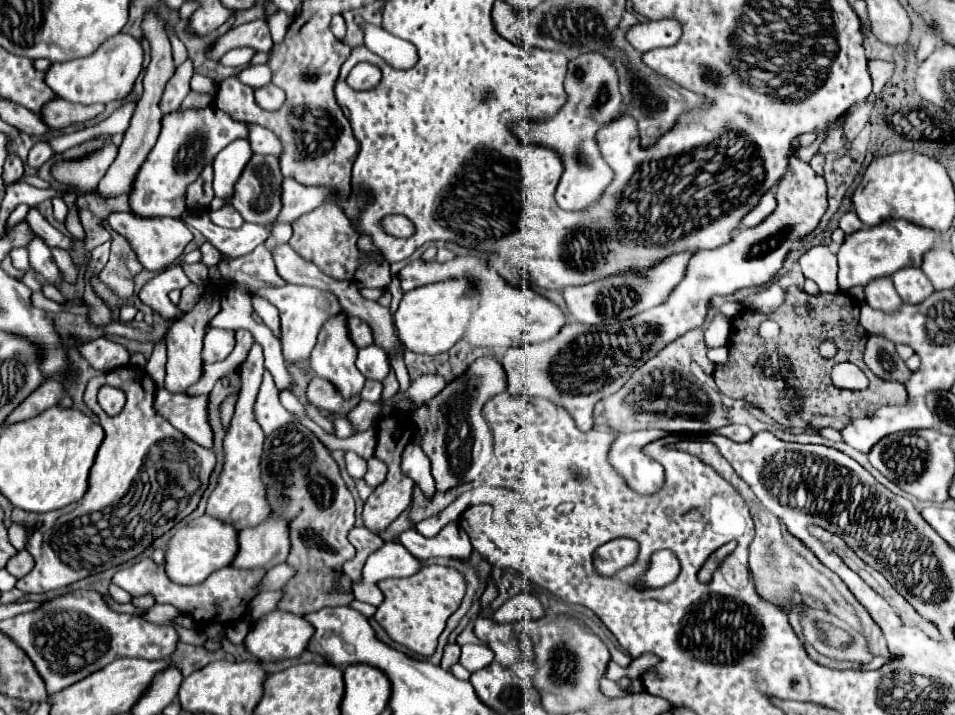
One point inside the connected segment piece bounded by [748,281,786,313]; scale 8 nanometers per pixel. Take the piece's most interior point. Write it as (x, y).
(771, 298)

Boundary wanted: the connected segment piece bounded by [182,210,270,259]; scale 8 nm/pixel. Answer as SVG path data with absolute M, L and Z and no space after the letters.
M186 210L182 219L198 229L224 257L236 259L242 255L248 255L250 251L254 251L256 245L260 245L262 241L268 239L268 227L256 227L254 223L244 223L240 229L224 229L224 227L216 226L210 221L208 211L204 213L192 213Z

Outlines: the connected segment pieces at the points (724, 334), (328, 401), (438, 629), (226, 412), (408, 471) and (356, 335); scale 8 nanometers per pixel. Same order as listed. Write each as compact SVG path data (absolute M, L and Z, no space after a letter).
M714 317L706 327L706 345L726 345L730 335L730 321L726 317Z
M314 377L310 383L308 383L308 389L306 389L306 397L318 407L318 409L324 409L328 413L336 413L336 415L346 415L350 413L362 399L356 395L352 399L344 399L336 387L322 379L322 377Z
M428 565L406 579L380 581L384 601L378 605L374 619L380 623L380 627L388 633L392 641L416 651L418 655L430 657L436 651L438 635L444 631L446 619L458 609L464 597L464 587L464 577L456 569L440 565Z
M230 395L230 397L226 397L226 399L220 403L220 421L222 421L224 431L228 431L228 427L230 427L230 419L232 419L232 415L234 415L236 401L238 401L238 395Z
M410 443L404 449L404 455L402 455L402 471L404 471L404 475L408 475L424 491L424 495L428 499L436 493L434 479L430 475L430 463L428 463L428 457L424 455L424 451L420 449L420 445Z
M348 317L348 327L350 327L350 337L358 347L368 347L374 343L374 335L368 323L356 319L356 317Z

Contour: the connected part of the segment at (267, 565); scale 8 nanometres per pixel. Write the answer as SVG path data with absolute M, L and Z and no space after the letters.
M276 515L264 519L256 527L240 531L240 551L234 567L272 569L286 561L290 553L290 523Z

